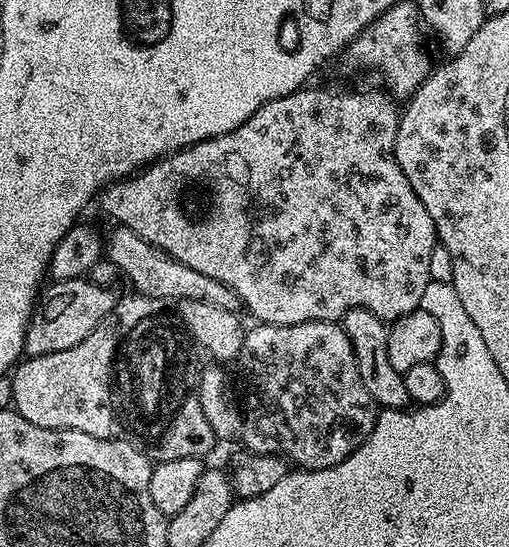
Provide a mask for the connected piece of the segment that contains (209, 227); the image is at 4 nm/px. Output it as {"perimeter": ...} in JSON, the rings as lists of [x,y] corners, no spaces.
{"perimeter":[[[312,86],[263,104],[231,132],[177,150],[168,158],[152,162],[144,170],[106,186],[100,191],[99,203],[114,218],[114,223],[131,228],[143,240],[187,264],[187,268],[195,268],[227,284],[237,293],[238,303],[246,306],[257,317],[254,319],[258,323],[290,326],[304,322],[337,322],[344,318],[348,310],[363,308],[392,324],[420,307],[423,292],[431,281],[432,274],[429,273],[433,270],[433,245],[436,247],[439,242],[435,224],[427,208],[423,208],[423,200],[419,200],[415,188],[411,188],[411,180],[403,176],[403,168],[399,168],[399,160],[395,156],[398,103],[381,88],[340,90],[337,86]]]}

